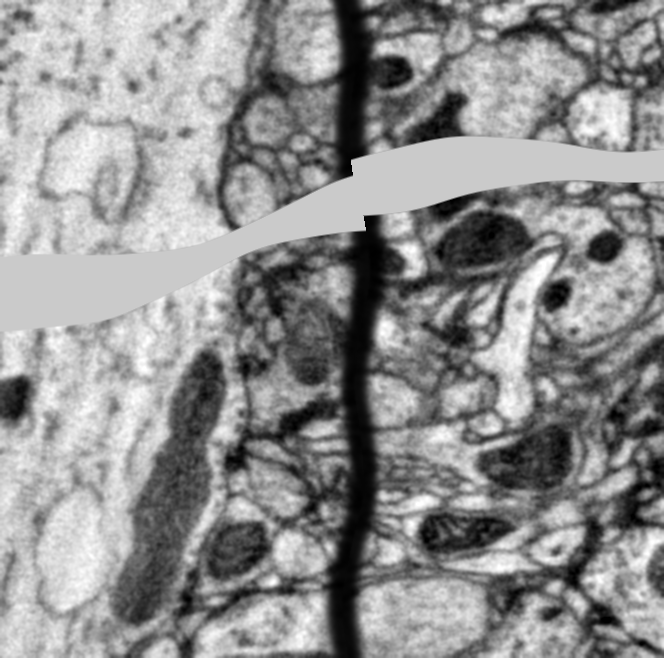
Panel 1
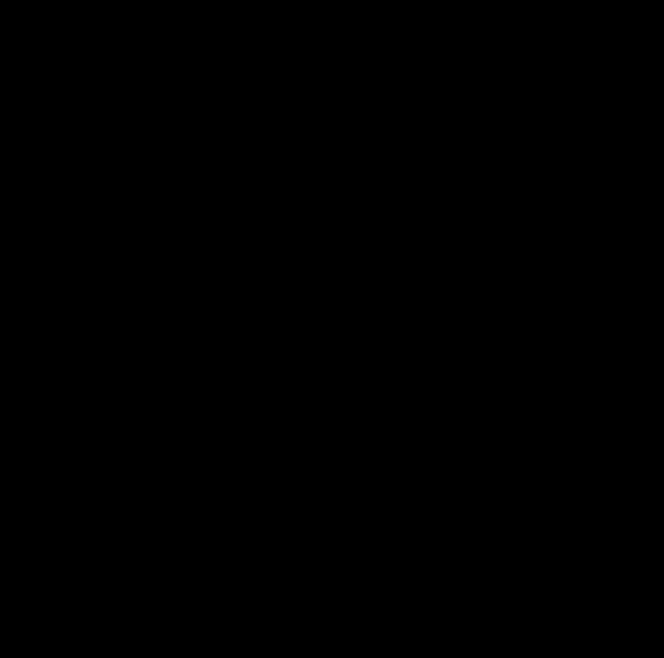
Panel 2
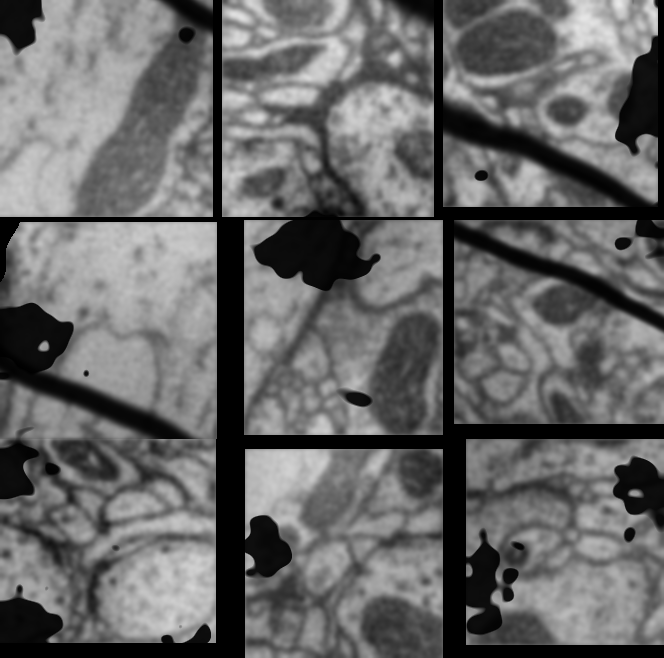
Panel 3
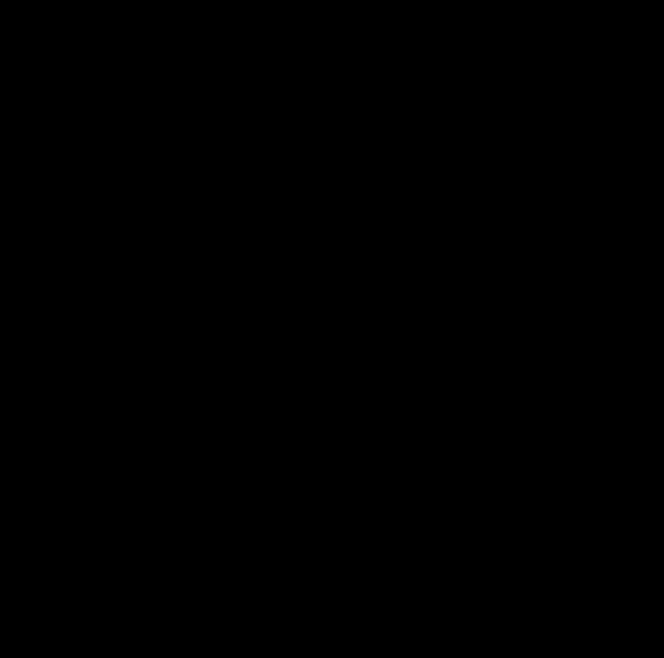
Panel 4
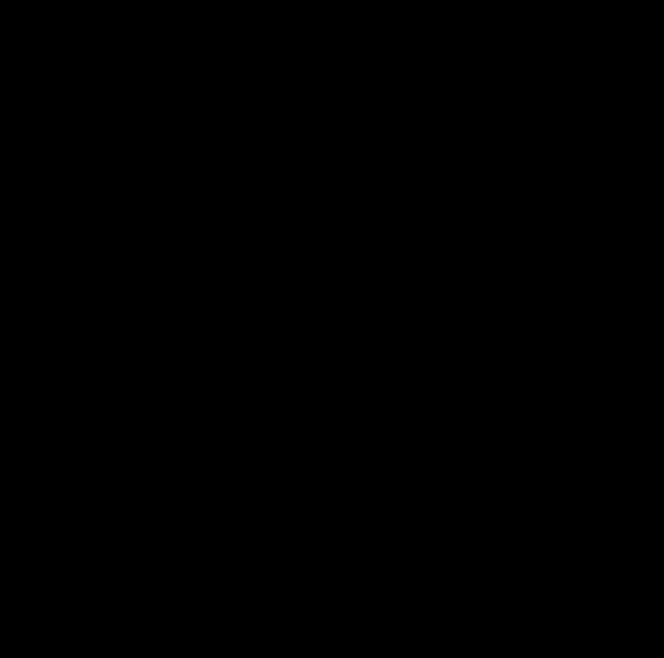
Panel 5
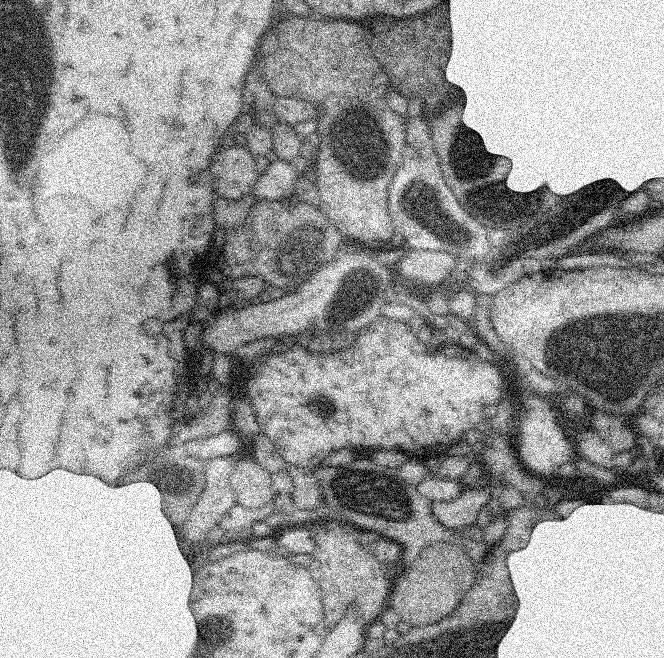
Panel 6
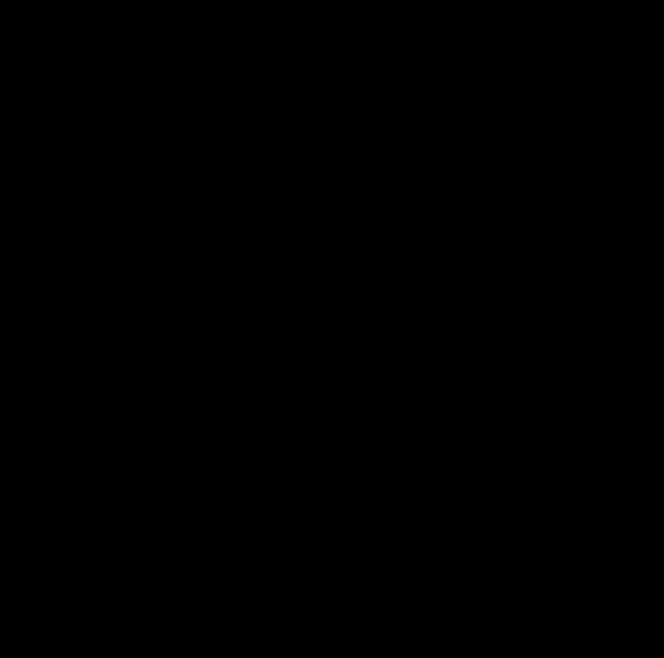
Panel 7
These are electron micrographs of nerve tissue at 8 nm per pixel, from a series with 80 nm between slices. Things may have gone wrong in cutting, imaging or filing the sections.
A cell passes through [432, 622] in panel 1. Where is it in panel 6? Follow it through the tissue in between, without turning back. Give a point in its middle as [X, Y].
[424, 593]

